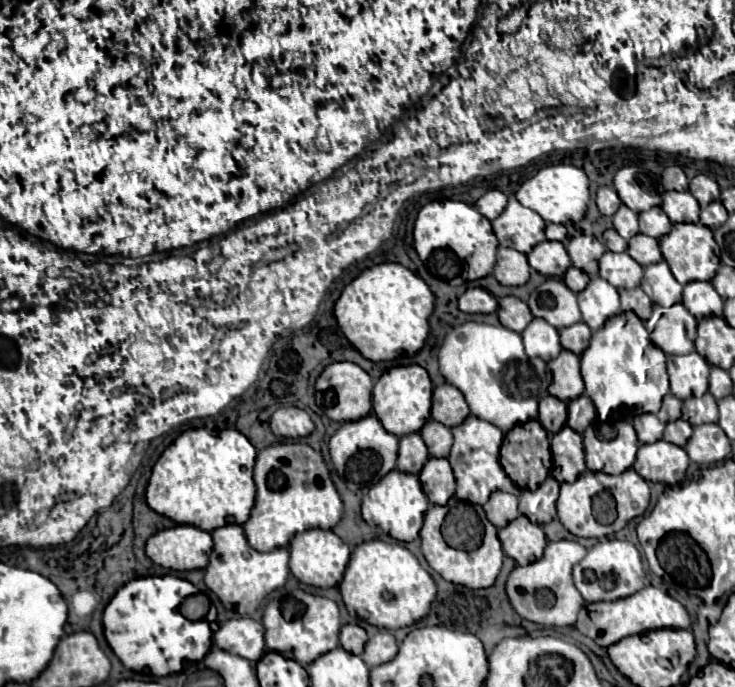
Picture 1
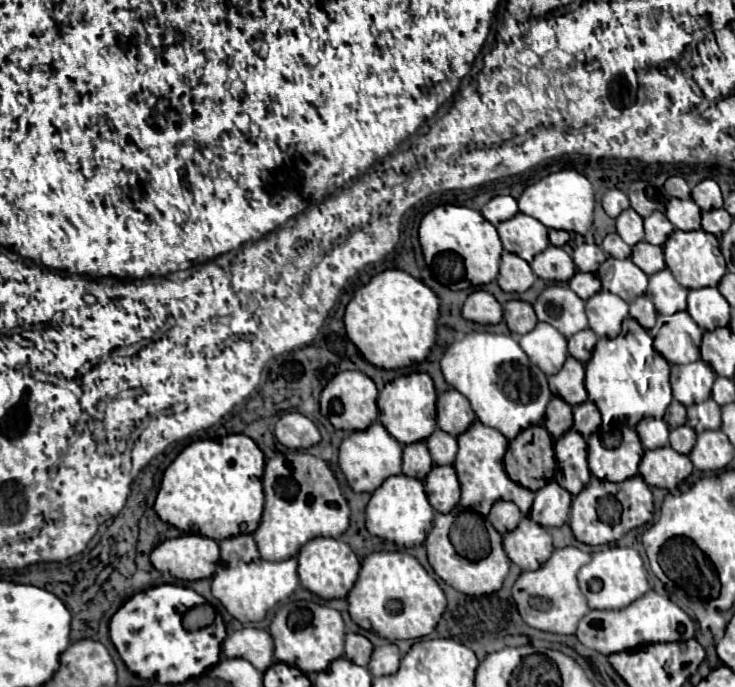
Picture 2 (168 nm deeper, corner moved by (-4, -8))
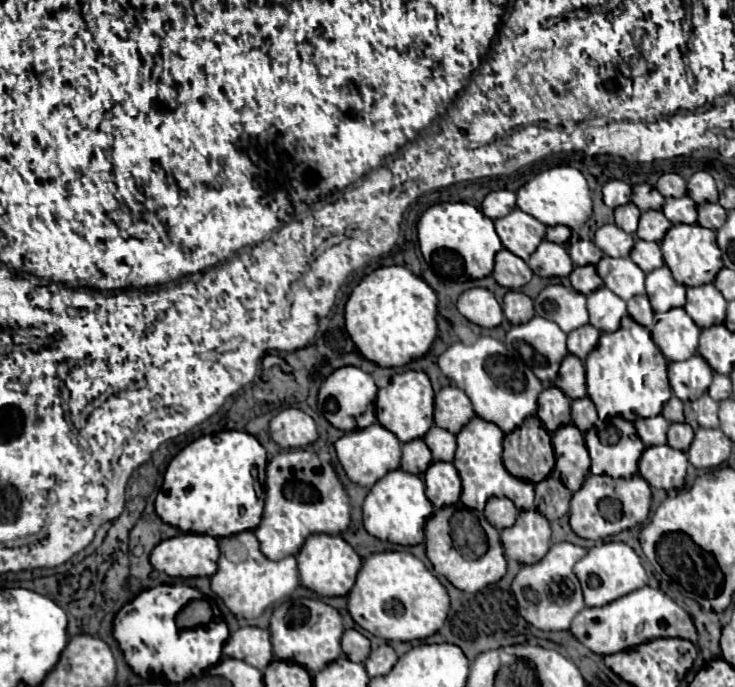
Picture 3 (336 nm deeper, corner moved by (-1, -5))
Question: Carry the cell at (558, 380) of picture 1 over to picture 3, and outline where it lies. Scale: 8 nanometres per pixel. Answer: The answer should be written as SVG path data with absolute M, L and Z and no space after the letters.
M567 355L561 363L559 377L555 379L555 385L571 399L585 397L587 395L587 389L585 389L585 363L575 355Z

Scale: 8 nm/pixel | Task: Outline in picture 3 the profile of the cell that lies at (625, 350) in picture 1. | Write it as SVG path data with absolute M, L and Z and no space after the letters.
M629 315L623 317L619 331L601 333L599 345L585 359L587 367L587 395L597 407L599 419L623 417L637 421L641 417L655 417L673 395L669 387L669 363L653 343L649 331L635 323Z

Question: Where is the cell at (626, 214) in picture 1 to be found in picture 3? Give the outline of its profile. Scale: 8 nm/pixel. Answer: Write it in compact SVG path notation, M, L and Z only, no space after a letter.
M631 203L621 205L621 207L615 209L615 225L619 225L623 231L633 235L637 231L639 215L641 215L641 211L635 209L635 205L631 205Z

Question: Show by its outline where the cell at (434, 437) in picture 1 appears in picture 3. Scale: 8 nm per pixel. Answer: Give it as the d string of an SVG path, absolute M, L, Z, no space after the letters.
M433 425L427 431L427 435L423 437L423 441L431 449L435 461L453 461L453 457L455 457L455 435L449 433L447 429Z

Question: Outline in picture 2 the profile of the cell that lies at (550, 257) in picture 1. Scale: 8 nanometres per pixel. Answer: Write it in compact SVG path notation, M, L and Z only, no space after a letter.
M548 246L532 260L530 266L542 280L552 280L552 282L568 282L570 276L576 274L572 258L558 246Z

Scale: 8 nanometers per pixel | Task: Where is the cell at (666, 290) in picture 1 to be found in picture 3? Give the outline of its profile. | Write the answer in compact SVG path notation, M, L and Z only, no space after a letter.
M659 267L647 273L645 289L653 311L657 313L685 305L685 285L679 285L667 267Z

